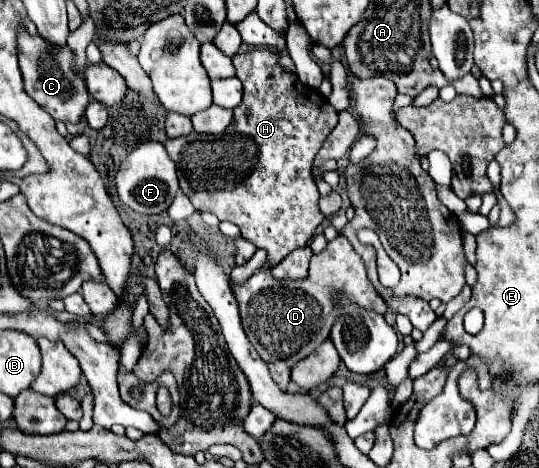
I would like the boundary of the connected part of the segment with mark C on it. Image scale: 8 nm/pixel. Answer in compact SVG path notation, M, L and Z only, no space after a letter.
M25 27L19 29L19 67L25 81L25 93L43 107L53 119L59 119L63 123L75 123L83 117L87 105L89 105L89 93L83 81L81 73L75 73L71 69L73 53L69 47L57 49L51 47L45 39L39 35L31 37Z

